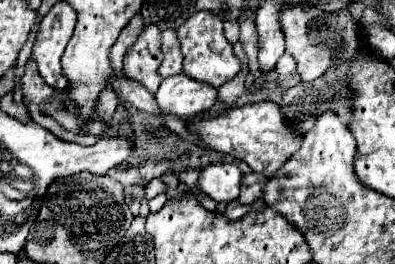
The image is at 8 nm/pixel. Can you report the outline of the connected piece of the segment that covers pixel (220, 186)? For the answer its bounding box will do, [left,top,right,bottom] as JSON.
[181,164,241,202]

